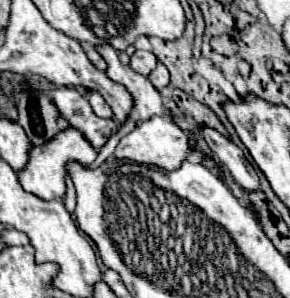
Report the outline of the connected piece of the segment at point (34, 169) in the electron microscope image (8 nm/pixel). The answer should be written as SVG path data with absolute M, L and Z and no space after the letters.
M66 127L58 131L50 141L44 145L34 145L28 153L28 163L22 171L18 171L18 181L24 187L24 191L38 195L40 199L62 199L66 193L64 177L66 177L66 161L76 159L84 165L90 165L96 159L98 151L90 145L90 141L76 129L76 127Z

